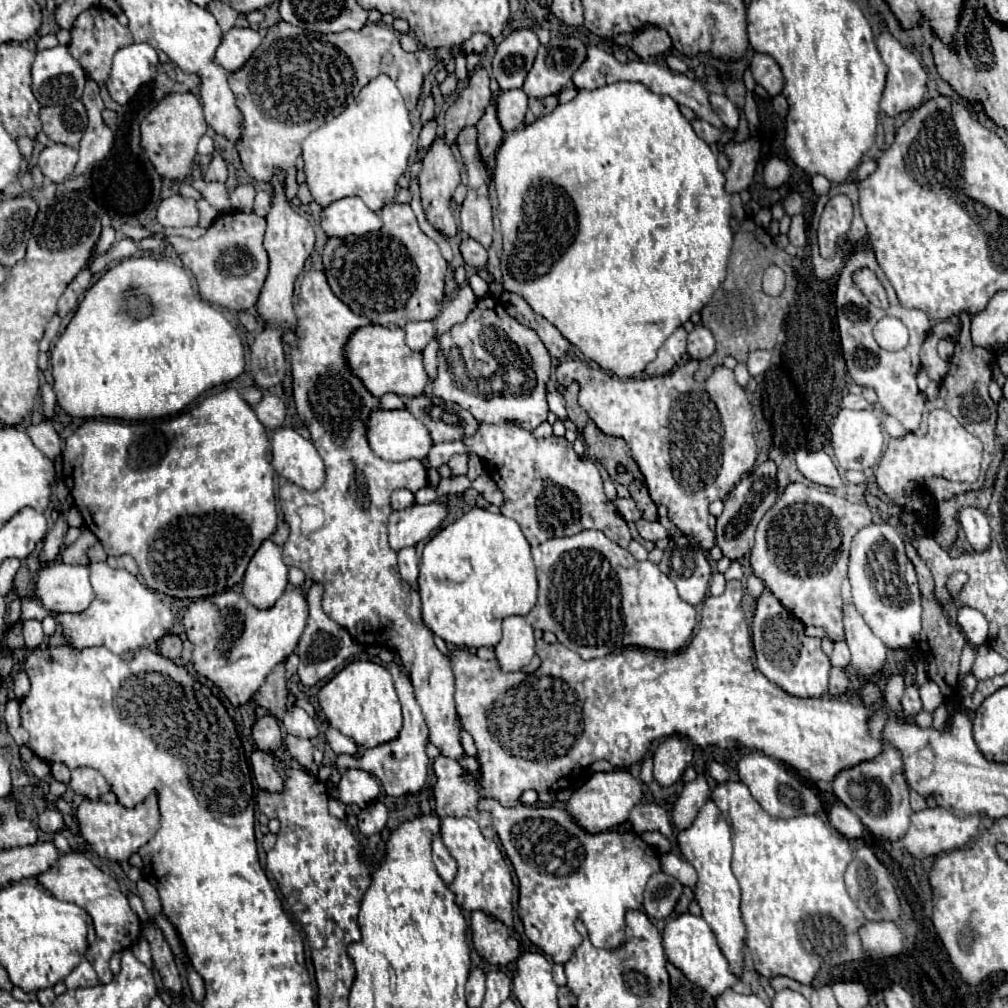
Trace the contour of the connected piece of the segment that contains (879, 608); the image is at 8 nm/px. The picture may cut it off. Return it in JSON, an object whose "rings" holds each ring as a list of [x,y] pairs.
{"rings":[[[873,522],[855,534],[849,558],[849,582],[853,588],[853,604],[885,646],[909,648],[917,644],[921,632],[921,594],[915,566],[905,554],[903,536],[897,526]]]}

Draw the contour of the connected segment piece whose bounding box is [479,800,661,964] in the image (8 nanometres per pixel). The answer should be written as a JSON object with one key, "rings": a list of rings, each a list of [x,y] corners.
{"rings":[[[481,800],[479,808],[489,810],[493,816],[493,828],[501,838],[501,844],[519,878],[519,918],[525,926],[525,936],[543,950],[555,964],[565,964],[573,950],[581,944],[581,936],[575,930],[575,920],[587,926],[589,940],[597,948],[617,948],[625,934],[627,910],[639,910],[643,904],[643,890],[647,878],[653,872],[661,872],[661,860],[637,834],[619,834],[617,830],[605,830],[589,834],[573,816],[559,806],[533,808],[519,804],[515,808],[503,808],[495,800]]]}

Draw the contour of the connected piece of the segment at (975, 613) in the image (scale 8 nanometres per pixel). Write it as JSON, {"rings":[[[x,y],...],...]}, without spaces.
{"rings":[[[961,606],[957,610],[957,624],[961,626],[965,638],[973,646],[979,646],[987,640],[987,620],[979,610],[969,608],[969,606]]]}

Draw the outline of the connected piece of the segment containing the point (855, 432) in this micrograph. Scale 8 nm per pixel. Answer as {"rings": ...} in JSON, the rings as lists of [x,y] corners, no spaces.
{"rings":[[[841,410],[831,426],[831,444],[835,458],[843,470],[869,470],[881,462],[885,436],[881,430],[881,420],[873,410]]]}

